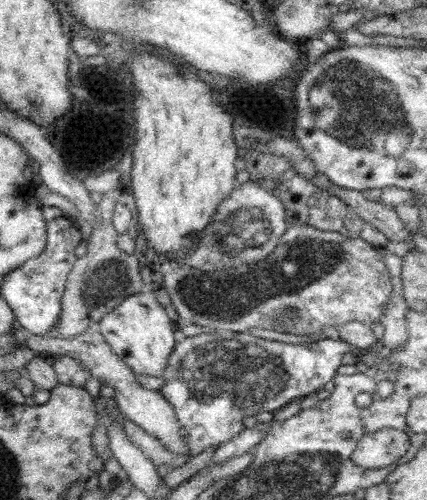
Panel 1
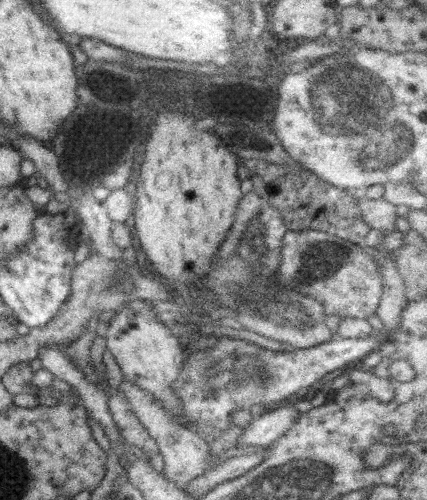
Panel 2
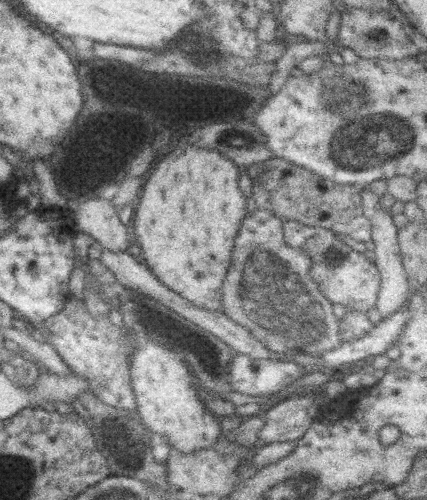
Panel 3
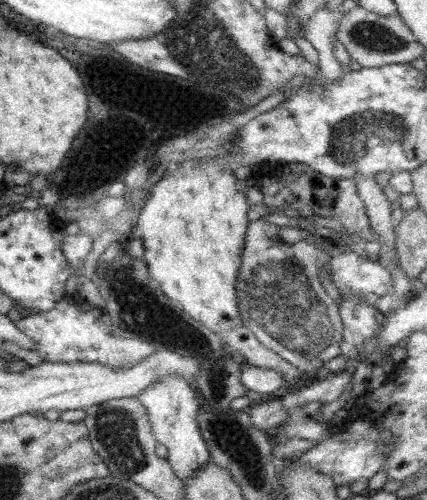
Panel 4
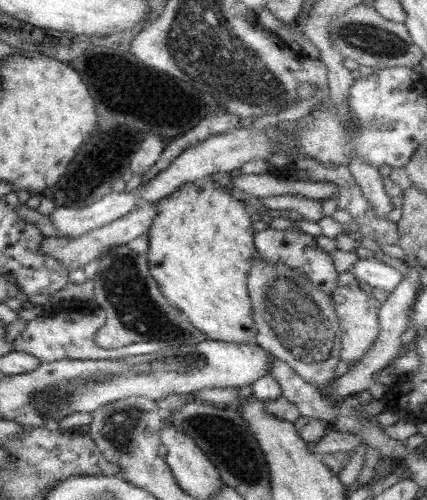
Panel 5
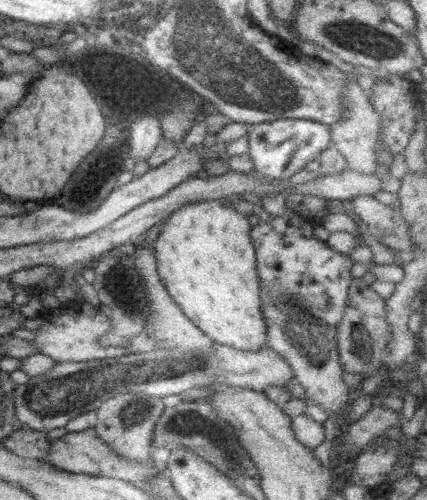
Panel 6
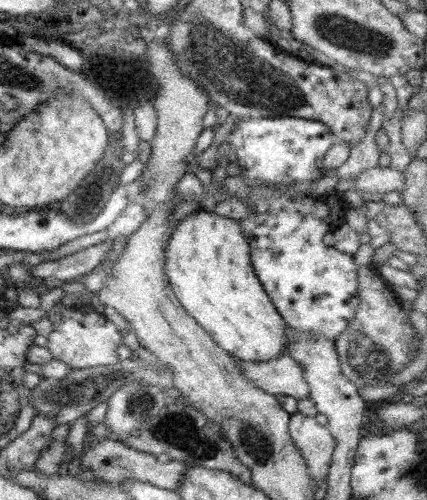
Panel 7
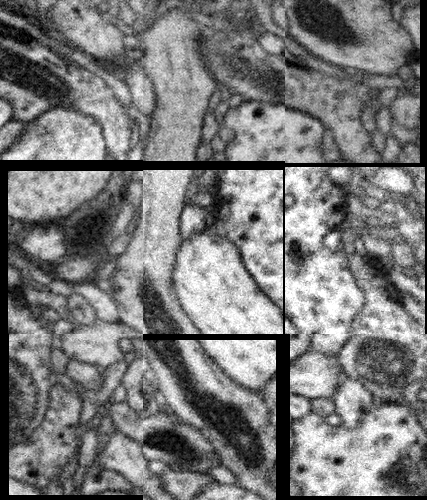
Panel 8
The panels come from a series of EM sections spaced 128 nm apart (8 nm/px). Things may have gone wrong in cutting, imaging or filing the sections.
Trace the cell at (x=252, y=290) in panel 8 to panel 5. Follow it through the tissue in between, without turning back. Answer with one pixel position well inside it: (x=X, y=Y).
(x=202, y=245)

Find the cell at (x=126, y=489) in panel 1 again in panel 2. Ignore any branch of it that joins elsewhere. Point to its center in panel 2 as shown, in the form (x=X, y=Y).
(x=102, y=499)

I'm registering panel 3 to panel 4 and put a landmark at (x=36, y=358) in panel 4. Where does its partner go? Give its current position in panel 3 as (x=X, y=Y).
(x=36, y=358)

